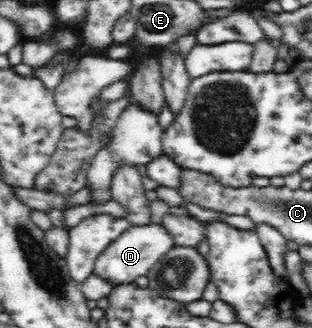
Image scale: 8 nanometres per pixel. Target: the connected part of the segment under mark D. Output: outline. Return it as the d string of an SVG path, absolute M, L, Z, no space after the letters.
M161 223L150 226L131 226L116 240L113 240L96 259L93 272L113 286L134 283L138 277L146 276L148 271L173 247L174 239Z

